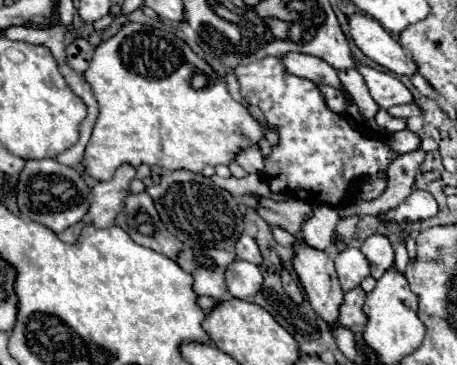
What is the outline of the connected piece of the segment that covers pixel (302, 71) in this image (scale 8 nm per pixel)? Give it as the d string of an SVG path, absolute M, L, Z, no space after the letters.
M286 54L282 58L284 66L288 72L292 72L294 76L300 76L300 78L308 78L316 84L328 84L328 86L334 86L334 88L340 88L340 78L338 78L338 72L328 66L328 62L324 62L322 58L316 58L316 56L308 56L308 54Z

